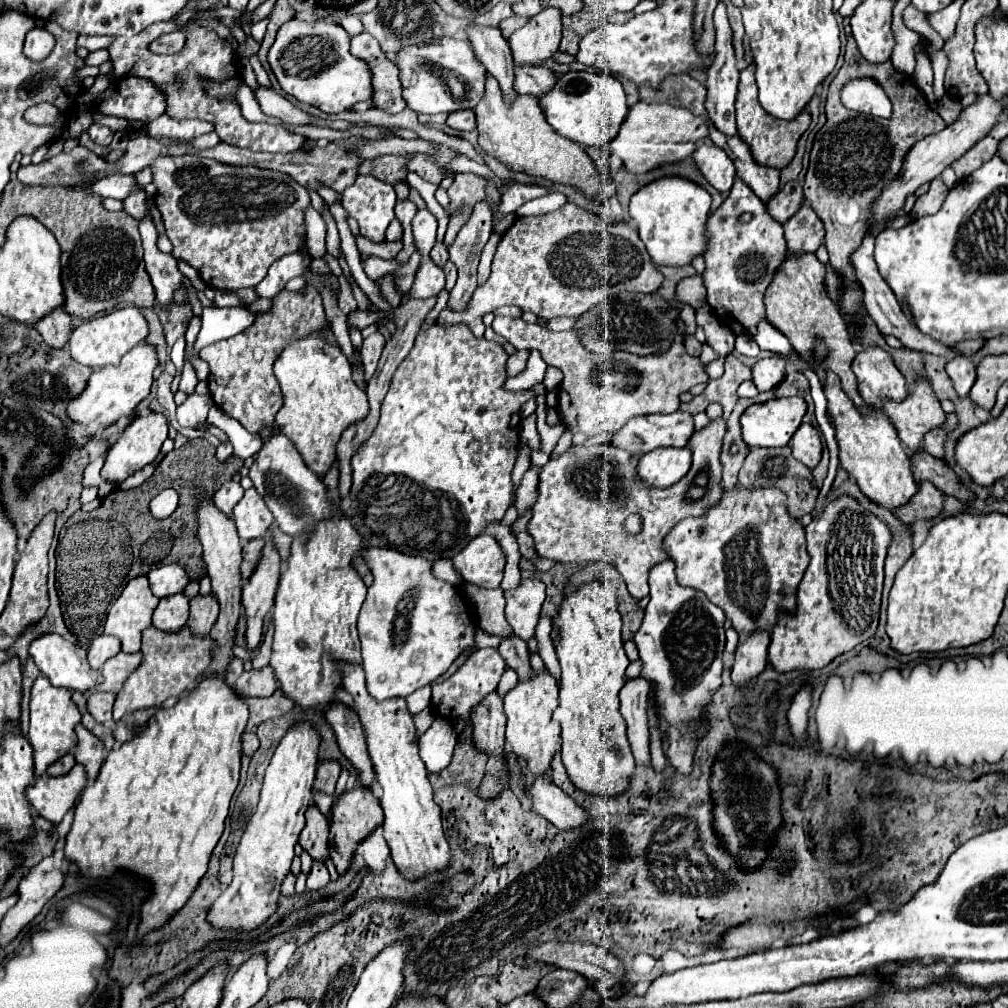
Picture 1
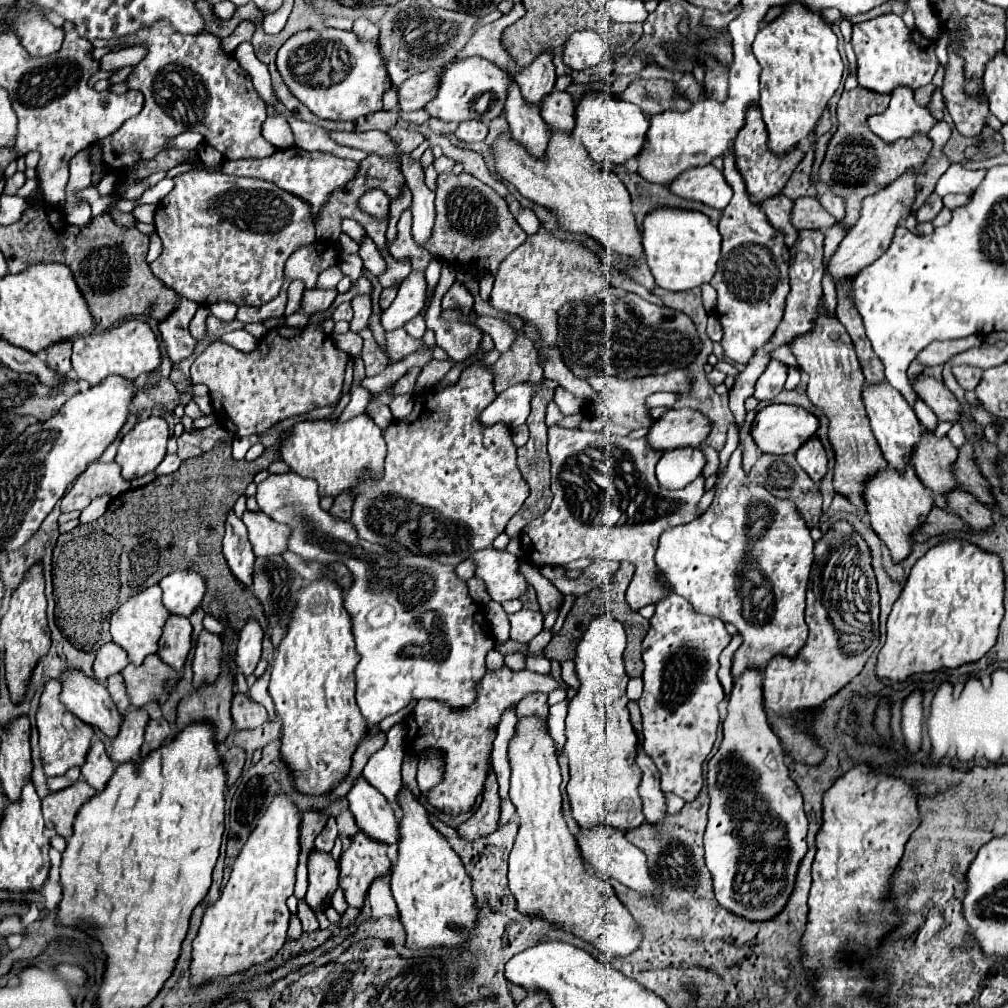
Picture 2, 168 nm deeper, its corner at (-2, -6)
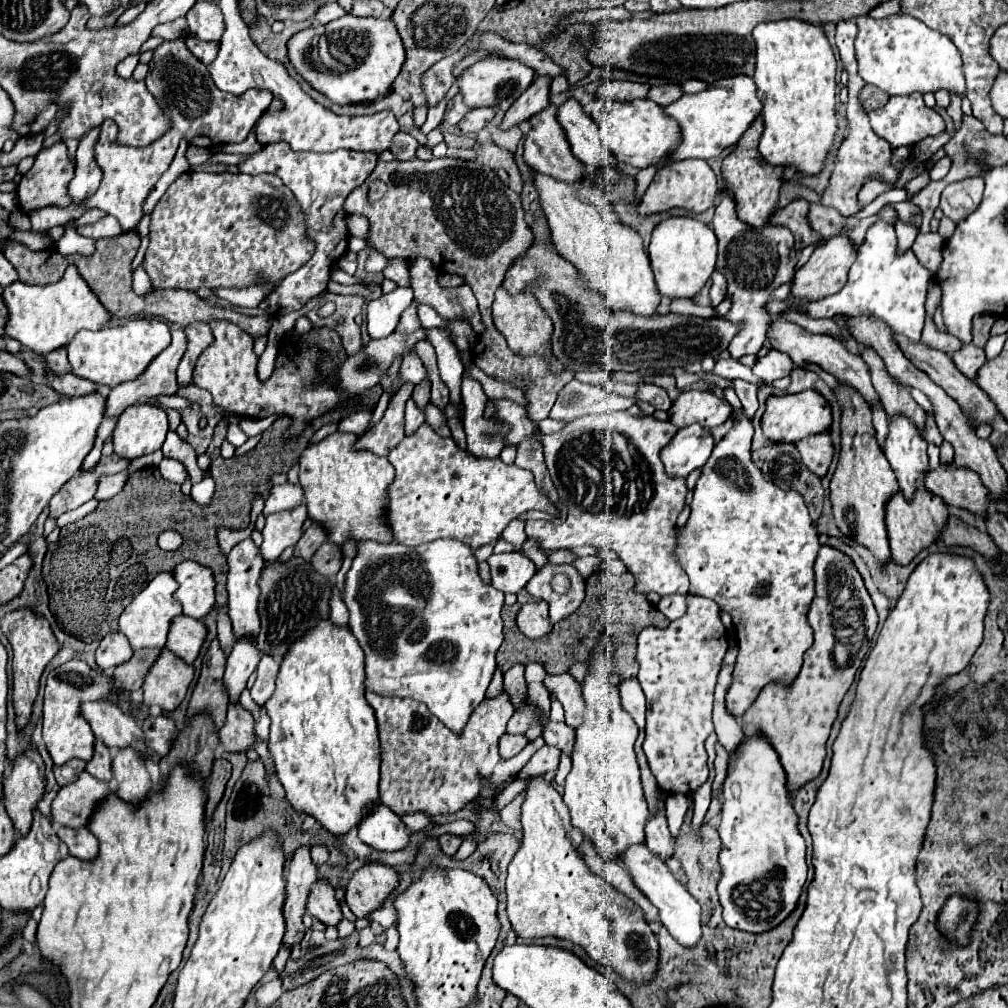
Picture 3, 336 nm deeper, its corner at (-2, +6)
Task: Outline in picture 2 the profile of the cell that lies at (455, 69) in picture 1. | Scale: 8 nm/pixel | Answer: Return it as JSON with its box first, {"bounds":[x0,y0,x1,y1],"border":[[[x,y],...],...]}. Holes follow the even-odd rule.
{"bounds":[425,58,509,122],"border":[[[467,58],[453,62],[443,70],[441,84],[439,84],[439,94],[429,102],[425,108],[431,116],[441,118],[441,120],[455,120],[455,122],[465,122],[465,120],[481,120],[481,122],[491,122],[497,118],[507,102],[507,90],[509,90],[509,74],[505,74],[499,66],[485,62],[483,58]]]}

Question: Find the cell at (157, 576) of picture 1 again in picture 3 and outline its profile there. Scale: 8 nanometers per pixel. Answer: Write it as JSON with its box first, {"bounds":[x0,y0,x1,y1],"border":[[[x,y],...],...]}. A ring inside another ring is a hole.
{"bounds":[173,560,215,620],"border":[[[185,560],[175,566],[173,576],[179,584],[175,598],[181,602],[183,614],[197,620],[209,614],[215,602],[215,580],[211,568],[201,566],[195,560]]]}

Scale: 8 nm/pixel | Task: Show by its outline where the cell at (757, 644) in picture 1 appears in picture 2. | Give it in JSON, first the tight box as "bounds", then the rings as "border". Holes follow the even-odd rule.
{"bounds":[705,670,807,922],"border":[[[747,670],[733,686],[723,744],[709,762],[709,824],[705,862],[719,906],[749,922],[773,920],[787,906],[801,860],[807,854],[807,818],[803,798],[789,778],[785,750],[763,710],[763,678]]]}

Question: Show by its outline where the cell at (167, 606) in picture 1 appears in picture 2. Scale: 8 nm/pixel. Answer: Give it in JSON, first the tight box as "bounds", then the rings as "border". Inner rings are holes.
{"bounds":[159,616,191,670],"border":[[[169,616],[169,622],[165,624],[165,630],[161,634],[159,642],[159,656],[163,662],[167,662],[175,670],[183,670],[183,664],[187,660],[187,654],[191,650],[191,622],[189,618],[181,616]]]}

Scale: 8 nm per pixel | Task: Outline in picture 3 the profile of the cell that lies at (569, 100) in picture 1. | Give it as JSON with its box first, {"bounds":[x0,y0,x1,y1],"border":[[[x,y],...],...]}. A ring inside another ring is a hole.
{"bounds":[591,100,681,170],"border":[[[633,100],[633,102],[607,102],[607,110],[601,114],[591,114],[599,130],[601,144],[611,152],[621,164],[631,164],[637,170],[661,164],[681,142],[677,122],[663,112],[663,108],[651,100]]]}

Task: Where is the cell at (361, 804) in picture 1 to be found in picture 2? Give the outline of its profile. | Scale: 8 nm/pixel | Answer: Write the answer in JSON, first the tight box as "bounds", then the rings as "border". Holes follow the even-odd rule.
{"bounds":[339,832,391,910],"border":[[[357,832],[357,836],[351,840],[349,850],[343,852],[339,868],[341,868],[341,888],[345,892],[349,906],[361,910],[365,894],[373,884],[373,880],[385,876],[391,868],[387,846],[381,842],[373,842],[365,834]]]}

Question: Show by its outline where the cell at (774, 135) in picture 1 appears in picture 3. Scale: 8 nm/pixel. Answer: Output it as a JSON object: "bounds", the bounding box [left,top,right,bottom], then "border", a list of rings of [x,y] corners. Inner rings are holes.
{"bounds":[723,114,783,228],"border":[[[761,114],[753,120],[749,130],[739,138],[739,144],[733,148],[729,156],[723,160],[723,180],[725,188],[733,190],[735,200],[737,200],[737,214],[743,222],[747,222],[753,228],[761,228],[765,222],[769,222],[769,216],[777,210],[777,200],[779,200],[779,188],[781,188],[781,178],[783,178],[783,166],[767,166],[765,160],[761,160],[761,154],[757,150],[759,146],[759,136],[763,132],[763,118]]]}

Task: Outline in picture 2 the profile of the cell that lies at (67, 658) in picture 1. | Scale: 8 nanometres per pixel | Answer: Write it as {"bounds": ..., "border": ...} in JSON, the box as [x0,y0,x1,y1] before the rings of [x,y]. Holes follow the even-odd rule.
{"bounds":[61,670,123,738],"border":[[[79,670],[67,672],[61,682],[61,702],[67,710],[85,724],[99,728],[107,738],[115,738],[123,724],[123,716],[117,712],[105,684],[79,674]]]}

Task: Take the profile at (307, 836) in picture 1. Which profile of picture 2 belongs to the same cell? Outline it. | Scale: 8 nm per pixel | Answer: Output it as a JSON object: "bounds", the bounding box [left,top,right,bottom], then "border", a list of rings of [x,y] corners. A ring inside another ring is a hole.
{"bounds":[305,852,339,912],"border":[[[311,852],[309,856],[309,890],[305,902],[313,912],[325,910],[339,884],[339,870],[331,854]]]}

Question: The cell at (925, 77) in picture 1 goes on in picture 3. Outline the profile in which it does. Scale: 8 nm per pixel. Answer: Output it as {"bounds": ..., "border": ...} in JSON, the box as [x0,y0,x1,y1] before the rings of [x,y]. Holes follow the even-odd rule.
{"bounds":[895,220,919,250],"border":[[[897,220],[895,222],[895,230],[897,230],[897,238],[899,238],[899,250],[907,250],[913,246],[917,234],[919,234],[919,228],[913,224],[913,222],[903,222],[903,220]]]}

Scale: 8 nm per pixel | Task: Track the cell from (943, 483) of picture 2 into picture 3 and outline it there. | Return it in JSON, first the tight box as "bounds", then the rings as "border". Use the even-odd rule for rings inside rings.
{"bounds":[923,464,987,516],"border":[[[939,464],[935,470],[925,474],[923,484],[929,492],[941,496],[947,504],[967,508],[975,516],[987,512],[987,494],[981,478],[973,470],[965,470],[951,464]]]}

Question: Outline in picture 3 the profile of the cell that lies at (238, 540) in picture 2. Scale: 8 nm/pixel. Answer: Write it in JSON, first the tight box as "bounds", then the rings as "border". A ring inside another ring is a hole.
{"bounds":[227,540,265,636],"border":[[[241,540],[235,544],[227,556],[229,572],[227,572],[227,592],[229,592],[229,618],[233,622],[235,636],[257,636],[259,632],[259,614],[257,614],[257,602],[259,602],[259,574],[265,564],[261,558],[259,548],[253,544],[253,540]]]}

